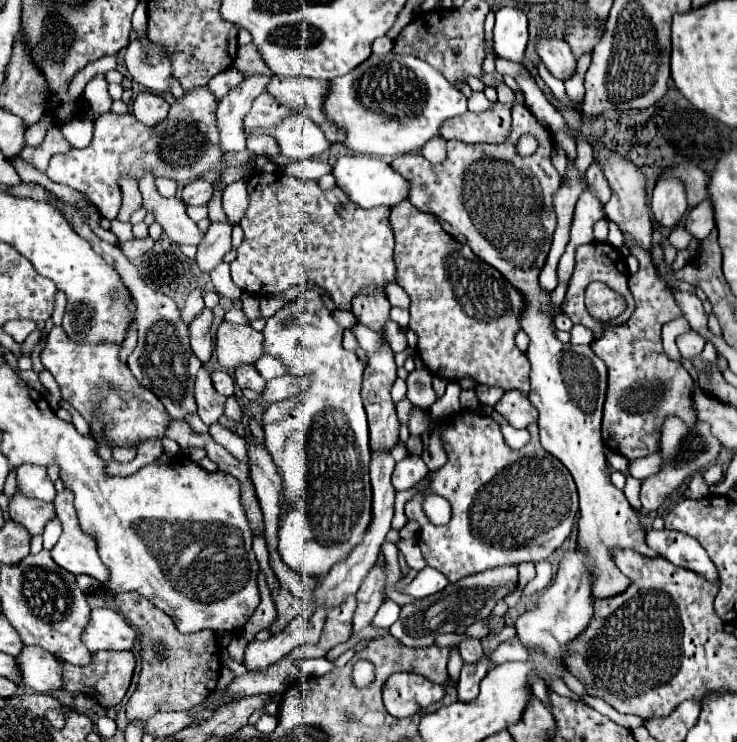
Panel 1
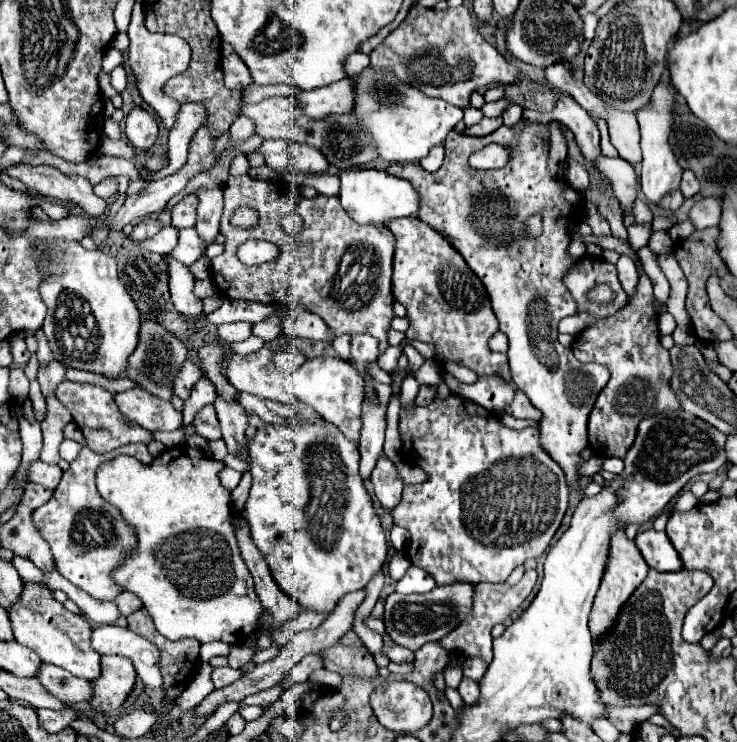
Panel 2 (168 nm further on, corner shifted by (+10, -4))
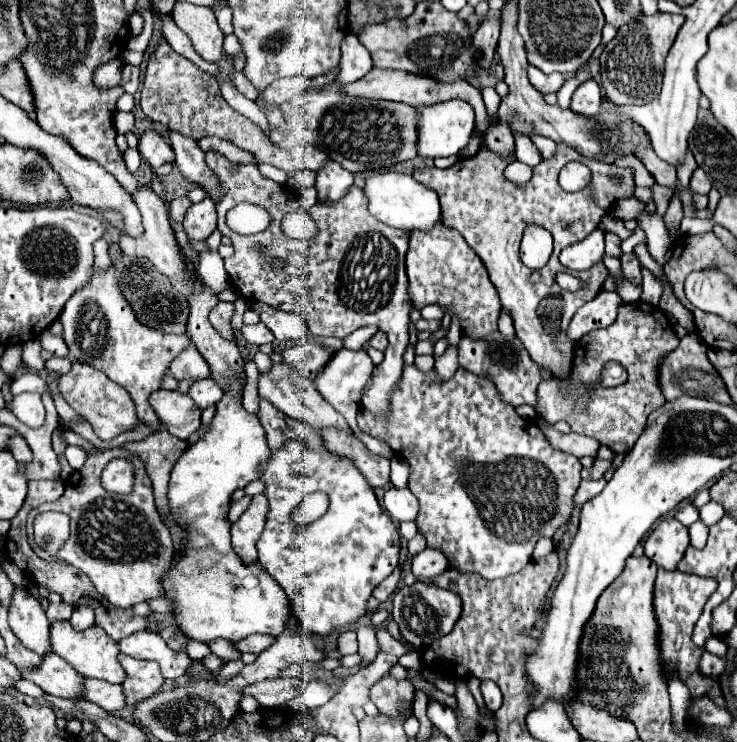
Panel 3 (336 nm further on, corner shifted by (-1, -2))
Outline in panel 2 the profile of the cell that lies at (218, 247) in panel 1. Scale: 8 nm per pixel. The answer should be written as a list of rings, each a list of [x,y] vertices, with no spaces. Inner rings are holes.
[[[199,188],[197,192],[199,208],[197,208],[197,232],[199,236],[211,244],[219,234],[219,218],[223,212],[223,192],[221,188]]]

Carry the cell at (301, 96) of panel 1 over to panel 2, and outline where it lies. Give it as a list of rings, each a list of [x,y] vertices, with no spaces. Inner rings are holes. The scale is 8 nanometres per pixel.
[[[343,78],[323,88],[315,88],[309,92],[301,92],[297,96],[301,110],[309,118],[325,118],[329,114],[351,112],[355,106],[355,82],[351,78]]]

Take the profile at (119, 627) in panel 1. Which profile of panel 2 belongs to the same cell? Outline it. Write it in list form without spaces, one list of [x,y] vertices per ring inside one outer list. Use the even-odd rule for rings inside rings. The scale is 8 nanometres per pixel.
[[[99,626],[93,630],[91,644],[99,654],[119,654],[131,658],[139,678],[151,686],[159,688],[161,672],[159,672],[159,650],[149,640],[137,636],[129,628],[119,626]]]

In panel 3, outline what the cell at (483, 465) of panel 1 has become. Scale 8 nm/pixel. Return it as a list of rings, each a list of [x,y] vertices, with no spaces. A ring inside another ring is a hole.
[[[404,366],[402,380],[400,380],[398,388],[392,394],[392,410],[390,410],[390,414],[386,418],[376,418],[374,420],[374,416],[368,410],[362,410],[358,414],[358,426],[364,432],[368,432],[370,436],[374,436],[378,440],[384,440],[400,458],[404,458],[410,464],[412,474],[410,474],[408,488],[420,502],[420,512],[418,512],[414,522],[416,522],[418,530],[422,532],[422,536],[426,538],[428,546],[436,548],[436,550],[442,550],[444,556],[448,558],[448,564],[452,568],[460,570],[460,572],[474,572],[474,574],[480,574],[482,578],[486,578],[486,580],[506,578],[508,574],[516,574],[530,562],[532,550],[534,550],[534,544],[538,542],[538,538],[554,538],[558,528],[562,524],[570,522],[570,516],[572,516],[572,510],[574,510],[574,494],[576,494],[576,490],[580,486],[580,480],[582,480],[580,478],[580,470],[582,470],[580,460],[574,458],[572,454],[556,450],[544,438],[544,434],[536,426],[536,422],[518,416],[512,406],[508,406],[508,404],[504,404],[500,400],[500,394],[496,392],[494,384],[490,380],[486,380],[486,378],[478,378],[478,376],[468,374],[466,370],[460,368],[448,382],[440,382],[434,370],[424,374],[416,366]]]

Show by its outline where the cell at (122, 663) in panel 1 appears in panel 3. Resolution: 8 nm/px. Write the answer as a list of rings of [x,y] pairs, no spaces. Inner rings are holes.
[[[126,654],[118,656],[118,662],[126,670],[126,680],[122,682],[126,706],[136,706],[144,698],[150,698],[156,694],[164,682],[160,668],[156,662],[150,660],[138,660]]]

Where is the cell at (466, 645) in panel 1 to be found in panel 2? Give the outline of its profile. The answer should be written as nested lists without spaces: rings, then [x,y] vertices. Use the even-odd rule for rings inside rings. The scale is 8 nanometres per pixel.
[[[455,666],[455,668],[447,668],[443,674],[445,674],[445,682],[447,682],[449,688],[457,688],[459,682],[461,682],[461,678],[463,678],[459,666]]]

